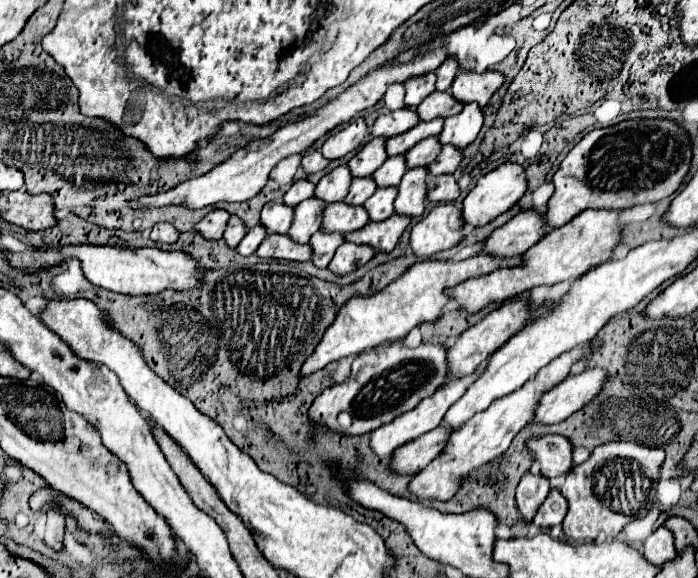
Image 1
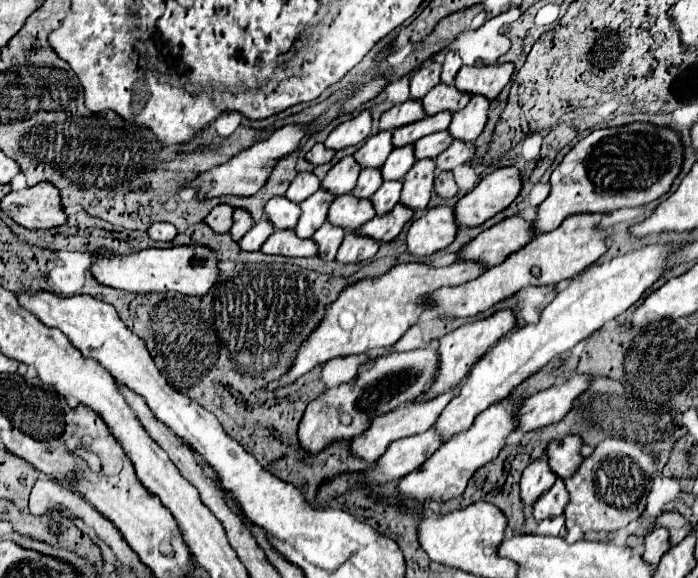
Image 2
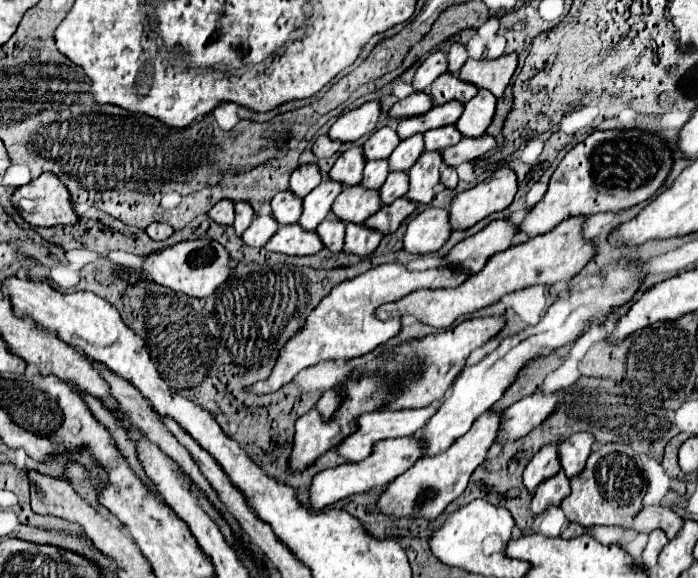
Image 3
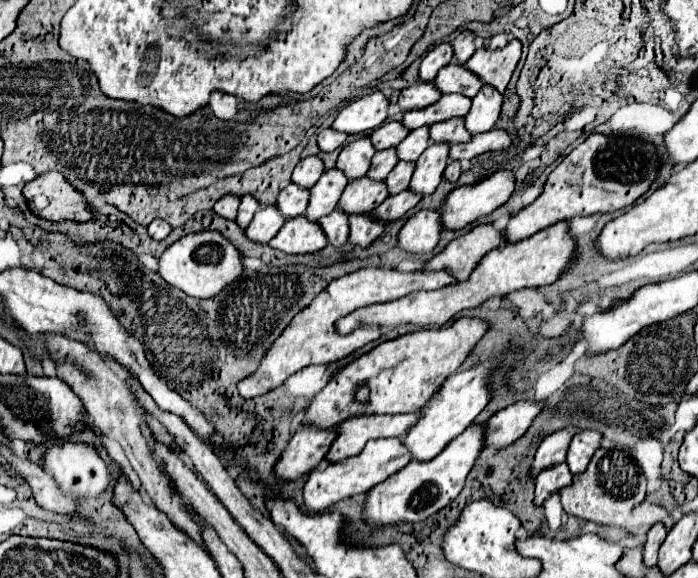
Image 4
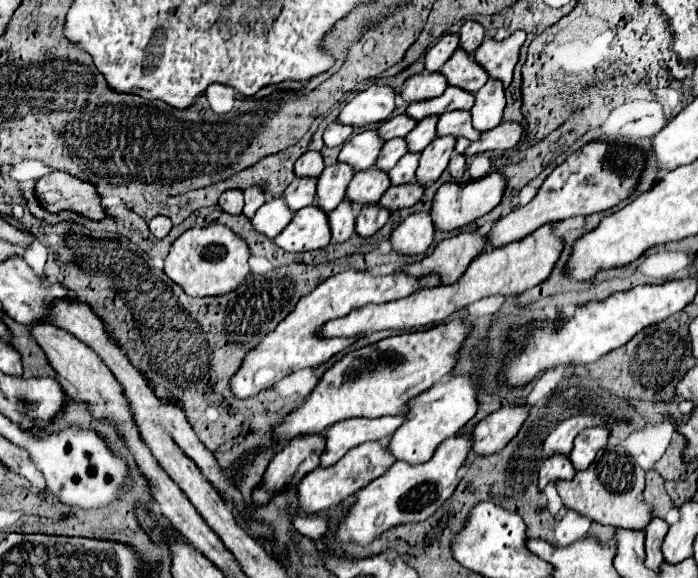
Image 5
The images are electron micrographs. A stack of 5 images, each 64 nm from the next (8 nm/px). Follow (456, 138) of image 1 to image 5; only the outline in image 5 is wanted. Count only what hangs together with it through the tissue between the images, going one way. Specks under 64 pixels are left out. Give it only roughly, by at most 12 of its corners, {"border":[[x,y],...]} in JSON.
{"border":[[500,80],[476,92],[472,124],[486,132],[502,122],[506,94]]}

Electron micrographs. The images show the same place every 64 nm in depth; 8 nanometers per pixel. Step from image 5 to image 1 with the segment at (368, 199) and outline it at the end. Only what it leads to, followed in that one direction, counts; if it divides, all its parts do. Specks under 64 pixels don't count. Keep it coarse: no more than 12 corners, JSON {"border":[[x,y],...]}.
{"border":[[326,206],[322,230],[348,234],[368,222],[364,206]]}

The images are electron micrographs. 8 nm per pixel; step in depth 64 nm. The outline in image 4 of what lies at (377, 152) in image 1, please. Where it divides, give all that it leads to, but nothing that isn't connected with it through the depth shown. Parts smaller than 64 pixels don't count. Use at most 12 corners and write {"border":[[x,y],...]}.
{"border":[[400,120],[384,122],[370,134],[378,150],[398,146],[410,130]]}

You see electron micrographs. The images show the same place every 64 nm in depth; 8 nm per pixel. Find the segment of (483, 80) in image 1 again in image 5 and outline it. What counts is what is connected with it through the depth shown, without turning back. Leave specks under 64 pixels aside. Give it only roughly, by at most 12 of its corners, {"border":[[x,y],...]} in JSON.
{"border":[[524,30],[504,40],[486,36],[474,52],[490,78],[508,88]]}

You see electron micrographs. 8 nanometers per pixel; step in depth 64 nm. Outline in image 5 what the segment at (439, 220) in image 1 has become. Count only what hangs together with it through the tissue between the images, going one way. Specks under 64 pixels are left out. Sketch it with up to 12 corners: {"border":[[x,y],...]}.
{"border":[[414,212],[394,228],[390,244],[414,256],[432,244],[430,214]]}

